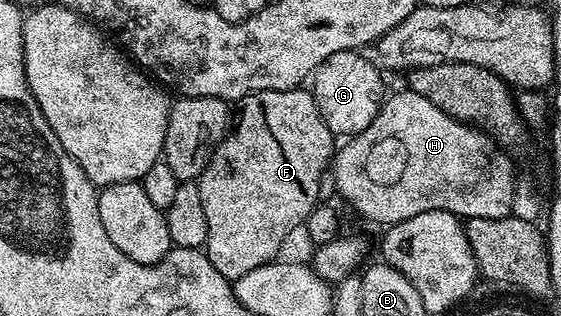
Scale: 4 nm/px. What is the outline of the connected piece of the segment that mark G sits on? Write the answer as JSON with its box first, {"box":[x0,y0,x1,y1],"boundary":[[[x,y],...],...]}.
{"box":[311,50,385,137],"boundary":[[[358,50],[336,52],[321,64],[311,79],[311,92],[320,117],[334,136],[350,137],[365,130],[381,108],[385,98],[380,68]]]}

